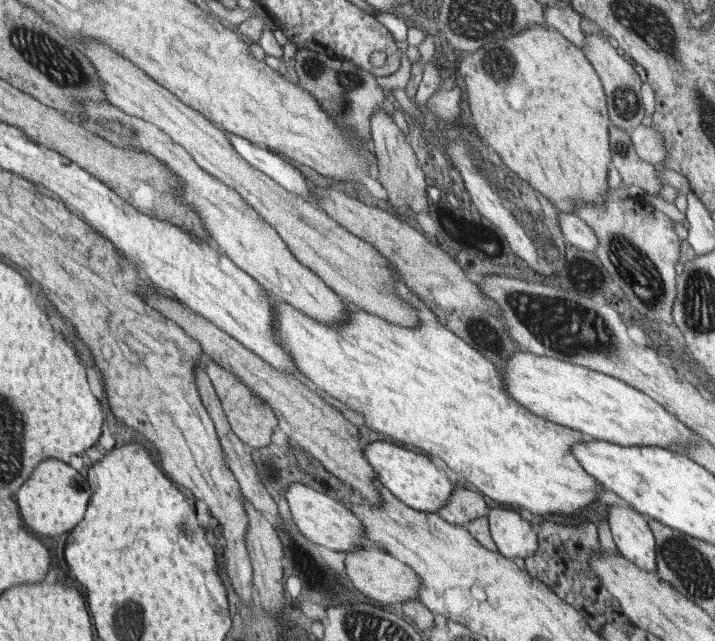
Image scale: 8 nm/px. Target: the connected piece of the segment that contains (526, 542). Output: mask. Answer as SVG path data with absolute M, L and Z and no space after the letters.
M492 508L487 516L490 535L498 553L508 559L532 556L540 541L532 530L530 521L523 519L517 512L503 508Z

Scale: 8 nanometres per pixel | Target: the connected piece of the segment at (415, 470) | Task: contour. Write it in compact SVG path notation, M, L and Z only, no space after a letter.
M374 441L365 448L365 455L374 471L378 473L378 480L401 501L405 501L410 508L421 512L437 513L450 502L450 496L456 490L456 484L448 478L446 472L438 470L431 458L426 454L416 454L404 447L394 446L385 441Z

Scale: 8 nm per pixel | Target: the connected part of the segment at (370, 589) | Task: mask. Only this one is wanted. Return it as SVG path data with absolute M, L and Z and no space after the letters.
M366 544L360 550L346 552L344 574L348 580L352 580L355 588L358 588L364 596L380 602L380 604L400 604L406 600L420 600L422 579L414 572L410 565L398 560L388 552L382 552L378 548Z

